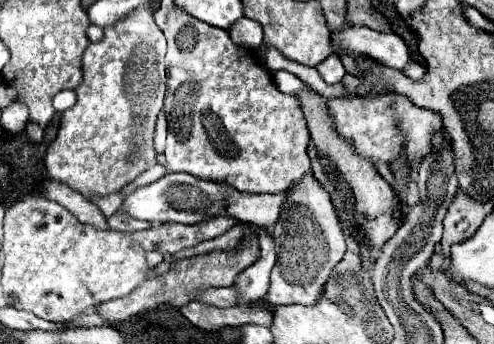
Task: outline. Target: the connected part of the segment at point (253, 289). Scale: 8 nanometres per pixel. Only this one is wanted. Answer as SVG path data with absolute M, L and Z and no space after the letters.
M264 236L264 240L260 240L260 252L262 252L260 260L256 264L252 264L252 268L246 268L240 274L240 280L236 280L236 288L240 288L240 292L244 292L244 300L240 300L240 304L256 302L268 294L270 272L272 272L274 260L276 260L274 242L268 240L268 236Z

